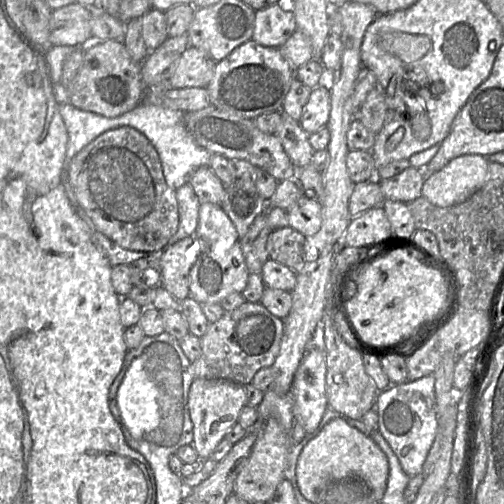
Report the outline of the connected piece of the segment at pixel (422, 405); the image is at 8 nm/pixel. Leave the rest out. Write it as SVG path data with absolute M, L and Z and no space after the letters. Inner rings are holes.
M429 375L412 382L391 385L386 390L380 391L375 410L378 415L378 431L397 456L403 471L410 478L422 473L423 464L439 428L434 376Z

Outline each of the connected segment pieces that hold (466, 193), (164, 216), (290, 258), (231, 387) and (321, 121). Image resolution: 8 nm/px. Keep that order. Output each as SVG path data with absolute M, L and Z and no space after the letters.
M458 156L437 172L426 175L422 196L439 207L461 204L484 186L488 169L485 156Z
M122 126L99 135L71 159L64 180L68 197L91 229L125 249L161 252L178 229L176 192L166 183L156 149L135 128Z
M290 226L273 230L267 240L268 256L297 273L305 265L305 240L303 234Z
M194 378L188 393L188 408L193 424L192 446L199 461L210 458L227 432L238 422L242 408L246 406L246 389L243 385L225 379Z
M326 79L323 84L312 90L298 122L299 125L308 135L316 133L326 127L330 108L330 91Z

